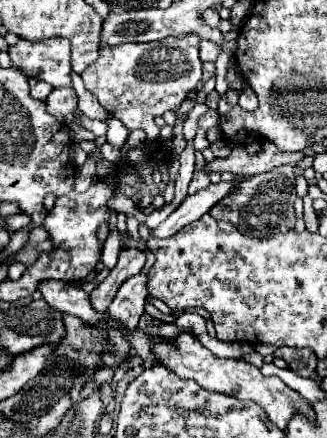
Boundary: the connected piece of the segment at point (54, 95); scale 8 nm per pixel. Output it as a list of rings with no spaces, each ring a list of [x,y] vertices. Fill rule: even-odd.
[[[64,87],[64,89],[54,89],[48,99],[48,113],[52,113],[58,121],[62,123],[72,123],[74,121],[74,111],[78,107],[78,95],[72,87]]]

